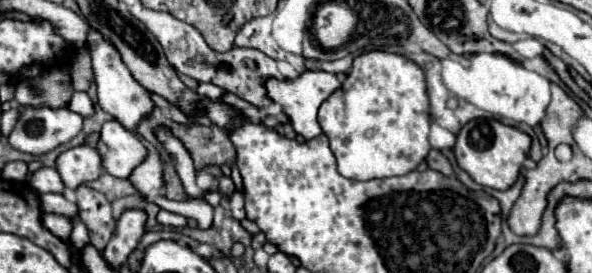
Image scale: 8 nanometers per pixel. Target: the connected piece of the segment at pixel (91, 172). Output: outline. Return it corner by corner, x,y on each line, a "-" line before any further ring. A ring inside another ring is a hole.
87,144
71,148
57,158
57,172
61,174
65,186
75,190
77,186
101,176
101,154

